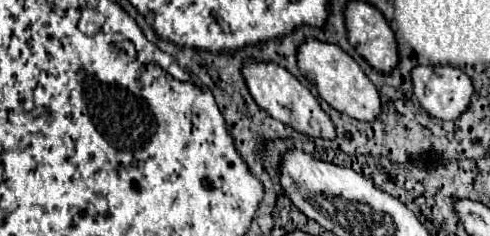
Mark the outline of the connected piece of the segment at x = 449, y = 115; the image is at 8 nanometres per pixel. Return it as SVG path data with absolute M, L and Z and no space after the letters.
M414 67L412 69L412 81L414 81L414 95L418 97L420 105L436 119L442 121L456 121L460 115L468 109L470 97L474 95L474 85L470 77L456 67Z

